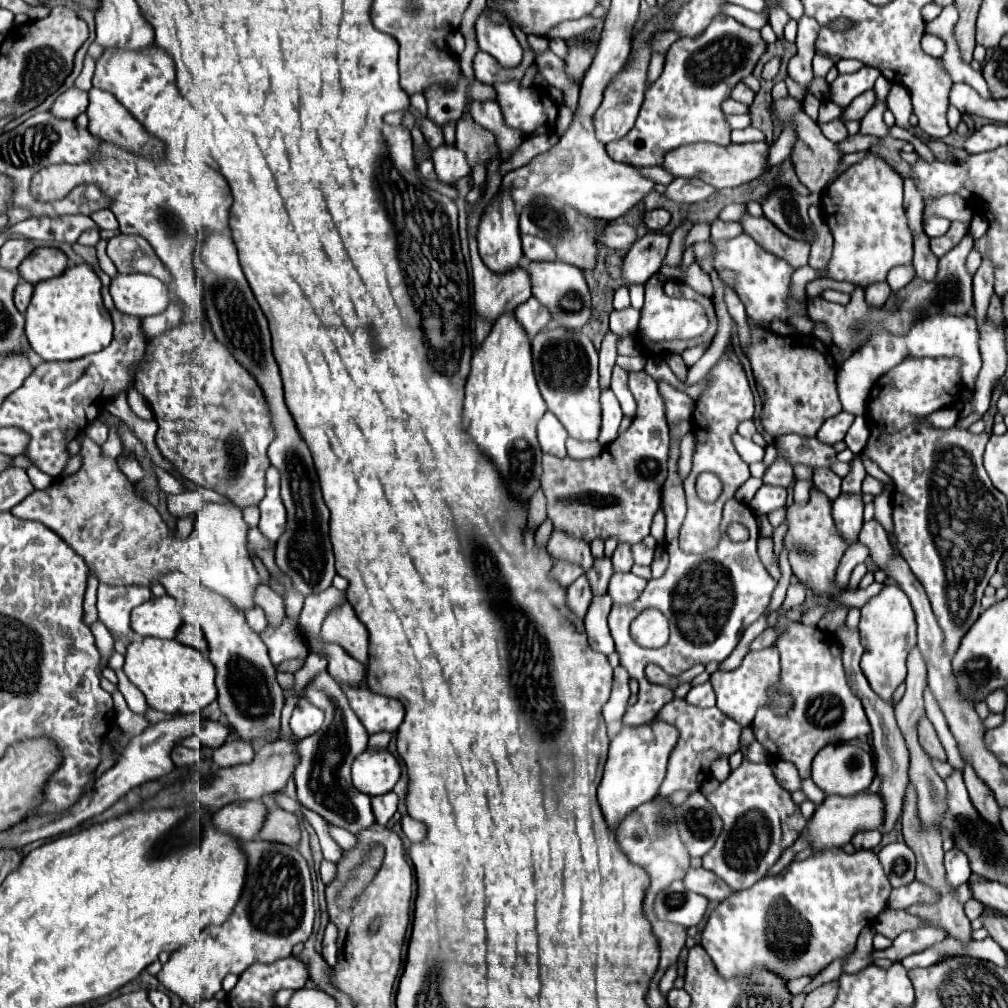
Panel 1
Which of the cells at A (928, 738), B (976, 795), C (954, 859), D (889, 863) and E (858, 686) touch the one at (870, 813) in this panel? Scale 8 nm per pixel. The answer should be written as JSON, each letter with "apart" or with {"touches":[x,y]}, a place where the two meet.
{"A":"apart","B":"apart","C":"apart","D":"apart","E":{"touches":[884,809]}}

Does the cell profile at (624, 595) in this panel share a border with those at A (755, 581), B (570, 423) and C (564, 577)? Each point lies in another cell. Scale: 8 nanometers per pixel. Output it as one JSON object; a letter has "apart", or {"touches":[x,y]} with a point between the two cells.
{"A":{"touches":[632,600]},"B":"apart","C":"apart"}

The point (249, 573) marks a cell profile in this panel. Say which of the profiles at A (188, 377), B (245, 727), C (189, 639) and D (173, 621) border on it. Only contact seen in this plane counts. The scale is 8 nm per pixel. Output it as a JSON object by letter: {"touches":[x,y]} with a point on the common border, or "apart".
{"A":{"touches":[236,504]},"B":{"touches":[222,595]},"C":"apart","D":"apart"}

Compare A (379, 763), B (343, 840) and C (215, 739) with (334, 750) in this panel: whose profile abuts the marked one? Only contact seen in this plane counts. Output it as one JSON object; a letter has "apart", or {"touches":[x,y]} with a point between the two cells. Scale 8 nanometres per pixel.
{"A":{"touches":[351,778]},"B":{"touches":[343,828]},"C":"apart"}

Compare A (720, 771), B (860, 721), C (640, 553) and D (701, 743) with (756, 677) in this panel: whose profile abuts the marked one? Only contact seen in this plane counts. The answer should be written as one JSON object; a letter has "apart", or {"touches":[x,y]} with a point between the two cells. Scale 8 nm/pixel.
{"A":"apart","B":{"touches":[773,708]},"C":"apart","D":{"touches":[727,716]}}

